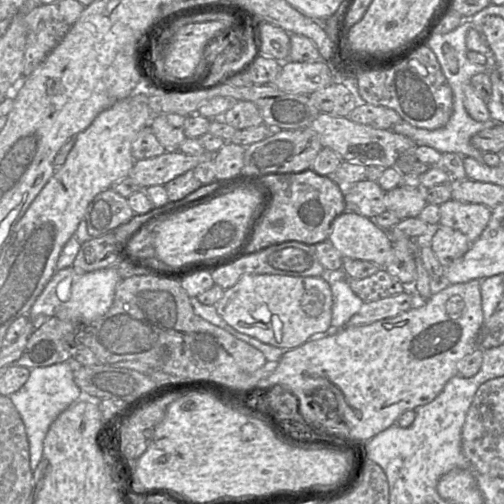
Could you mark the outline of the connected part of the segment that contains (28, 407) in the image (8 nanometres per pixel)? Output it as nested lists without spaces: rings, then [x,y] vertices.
[[[72,362],[30,369],[30,375],[25,384],[18,391],[8,396],[25,426],[32,471],[37,468],[42,458],[43,441],[50,425],[64,410],[80,398],[81,390],[74,381],[73,371],[74,363]]]

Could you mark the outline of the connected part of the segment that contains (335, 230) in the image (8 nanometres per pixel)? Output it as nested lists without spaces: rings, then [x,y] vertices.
[[[345,211],[333,221],[328,240],[343,259],[359,259],[384,268],[392,254],[390,234],[373,220]]]

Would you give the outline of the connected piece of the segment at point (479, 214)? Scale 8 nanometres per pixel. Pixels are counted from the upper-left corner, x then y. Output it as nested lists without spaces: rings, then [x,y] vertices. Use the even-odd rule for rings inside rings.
[[[450,199],[439,205],[439,225],[462,232],[473,243],[489,223],[492,209],[483,204]]]

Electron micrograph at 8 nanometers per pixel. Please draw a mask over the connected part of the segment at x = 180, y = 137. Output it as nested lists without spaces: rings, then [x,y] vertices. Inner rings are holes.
[[[173,113],[152,116],[149,126],[165,151],[179,150],[179,146],[186,139],[185,120],[185,116]]]

